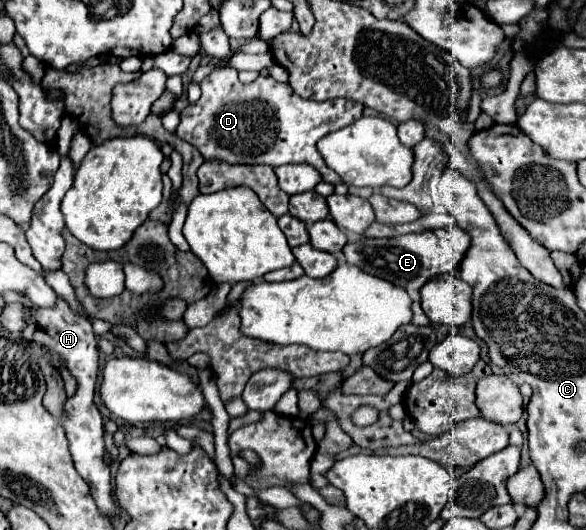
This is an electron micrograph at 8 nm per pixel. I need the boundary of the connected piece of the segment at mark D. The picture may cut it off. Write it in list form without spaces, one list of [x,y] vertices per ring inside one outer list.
[[[223,67],[213,73],[209,73],[201,81],[201,99],[195,105],[189,105],[181,111],[181,121],[177,127],[177,135],[183,141],[189,141],[193,147],[201,151],[205,159],[221,159],[227,163],[265,163],[271,167],[287,165],[287,163],[309,163],[313,165],[325,181],[337,185],[339,177],[321,161],[321,155],[317,151],[317,141],[325,137],[327,133],[341,129],[355,119],[359,119],[363,113],[363,105],[349,101],[349,99],[333,99],[333,101],[311,101],[299,97],[289,83],[279,83],[271,75],[263,77],[259,75],[257,81],[243,85],[237,79],[237,71],[233,67]]]

